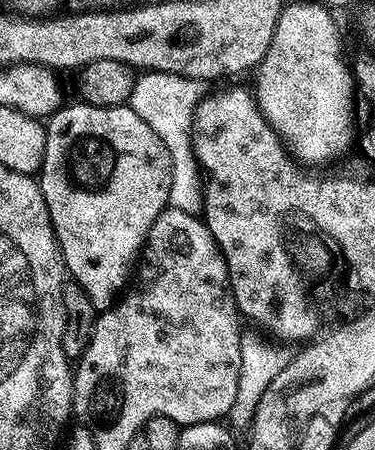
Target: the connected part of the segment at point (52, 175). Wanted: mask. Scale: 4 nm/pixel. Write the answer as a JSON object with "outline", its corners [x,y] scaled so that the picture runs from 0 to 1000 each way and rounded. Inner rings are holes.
{"outline":[[[229,229],[208,231],[171,231],[149,251],[136,253],[123,271],[120,353],[115,356],[115,373],[99,387],[99,400],[120,433],[120,460],[131,469],[131,487],[141,496],[141,513],[157,542],[157,556],[168,560],[176,604],[184,609],[187,622],[205,627],[227,647],[227,656],[237,656],[253,689],[272,691],[309,676],[312,662],[341,640],[355,591],[363,587],[381,540],[397,522],[397,504],[408,504],[419,478],[429,478],[429,469],[448,462],[456,442],[456,356],[451,353],[451,336],[440,336],[440,318],[429,318],[429,309],[419,309],[408,282],[397,282],[397,273],[387,273],[387,264],[376,264],[376,256],[365,256],[349,242],[347,231],[315,233],[312,238],[248,238]]]}

